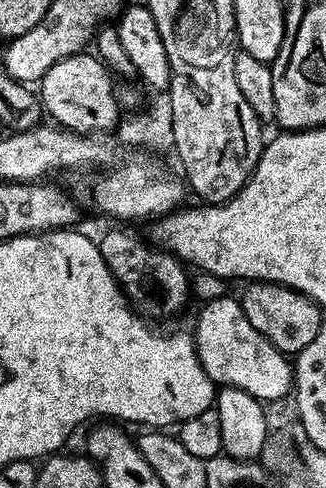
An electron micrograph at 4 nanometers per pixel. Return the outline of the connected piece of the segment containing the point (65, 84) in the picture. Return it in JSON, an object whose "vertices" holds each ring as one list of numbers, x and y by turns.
{"vertices":[[87,51,77,52,75,56,62,58,58,66,50,66,38,82,38,99,43,111,47,115,49,112,59,127,81,134,104,134,117,127,122,117,122,105,118,88,112,85,114,76,108,66,98,55,88,55]]}

